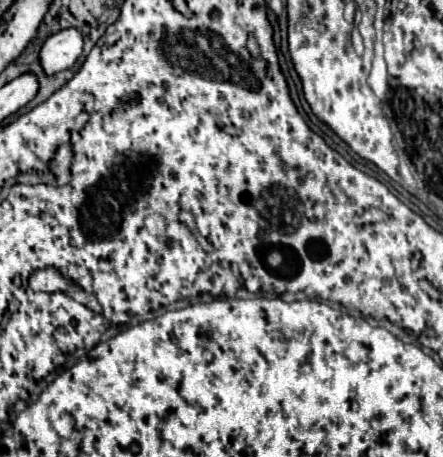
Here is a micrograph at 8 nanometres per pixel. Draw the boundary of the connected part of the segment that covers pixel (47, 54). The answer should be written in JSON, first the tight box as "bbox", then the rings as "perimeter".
{"bbox":[40,28,82,76],"perimeter":[[[76,28],[60,30],[46,38],[40,50],[40,66],[48,76],[68,70],[82,56],[82,34]]]}

